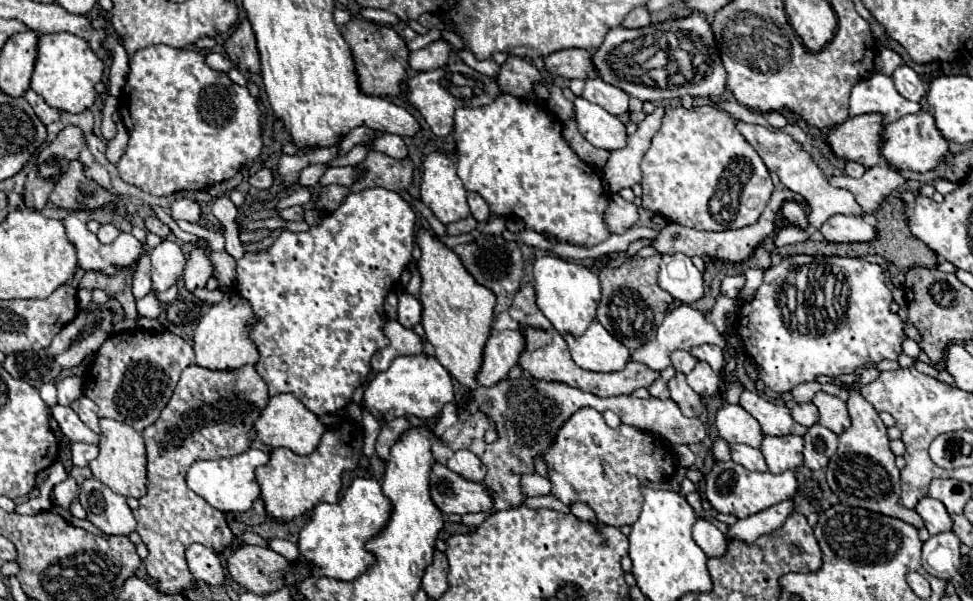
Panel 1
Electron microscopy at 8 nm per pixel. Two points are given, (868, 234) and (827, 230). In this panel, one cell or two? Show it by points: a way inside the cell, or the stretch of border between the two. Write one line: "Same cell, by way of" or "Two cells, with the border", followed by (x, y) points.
Same cell, by way of (847, 233)

